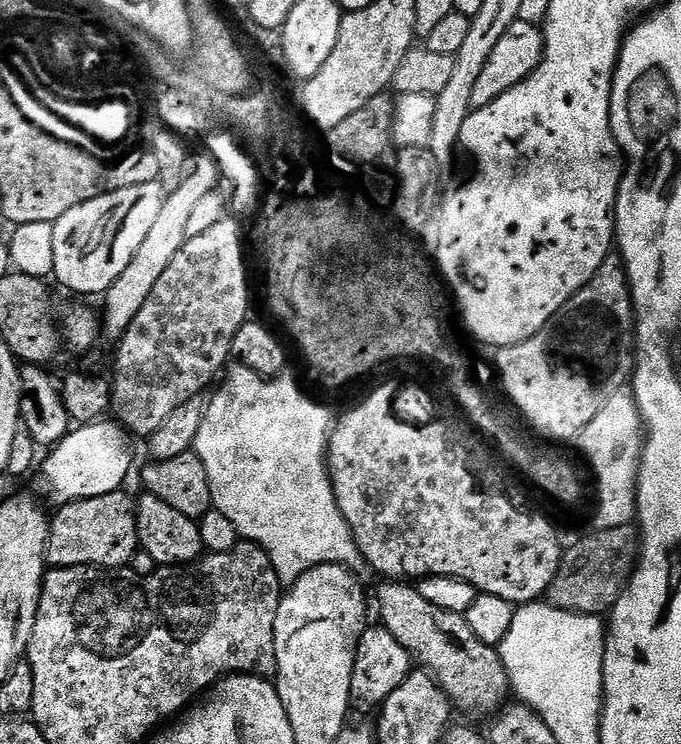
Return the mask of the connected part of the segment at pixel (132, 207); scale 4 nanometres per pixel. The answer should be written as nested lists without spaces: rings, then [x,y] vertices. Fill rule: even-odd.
[[[160,182],[150,184],[135,184],[125,188],[115,188],[112,192],[104,192],[98,198],[90,198],[90,202],[82,202],[82,206],[74,206],[74,210],[66,210],[62,218],[54,224],[54,279],[64,288],[72,292],[81,292],[84,296],[96,296],[108,291],[108,287],[130,266],[130,258],[142,246],[146,234],[158,222],[158,214],[166,207],[170,200],[170,192],[160,185]]]

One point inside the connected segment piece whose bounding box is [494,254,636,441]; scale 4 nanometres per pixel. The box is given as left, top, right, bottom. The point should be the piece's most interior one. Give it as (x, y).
(558, 379)

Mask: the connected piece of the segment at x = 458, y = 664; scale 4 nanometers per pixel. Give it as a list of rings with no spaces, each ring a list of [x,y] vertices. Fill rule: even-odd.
[[[384,582],[381,585],[376,600],[374,596],[375,607],[376,604],[380,607],[379,623],[390,630],[402,646],[406,646],[421,669],[436,677],[453,705],[472,716],[491,717],[499,713],[510,696],[508,671],[499,651],[482,642],[474,630],[470,630],[467,615],[441,610],[439,606],[426,602],[411,583]]]

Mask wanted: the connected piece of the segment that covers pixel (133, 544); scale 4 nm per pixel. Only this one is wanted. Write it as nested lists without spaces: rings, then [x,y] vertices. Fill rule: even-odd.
[[[121,490],[102,494],[98,498],[73,500],[71,504],[57,507],[55,516],[51,517],[48,526],[48,550],[46,560],[53,568],[73,568],[79,564],[91,564],[98,568],[123,569],[131,565],[132,556],[140,548],[140,539],[136,529],[136,500]]]

